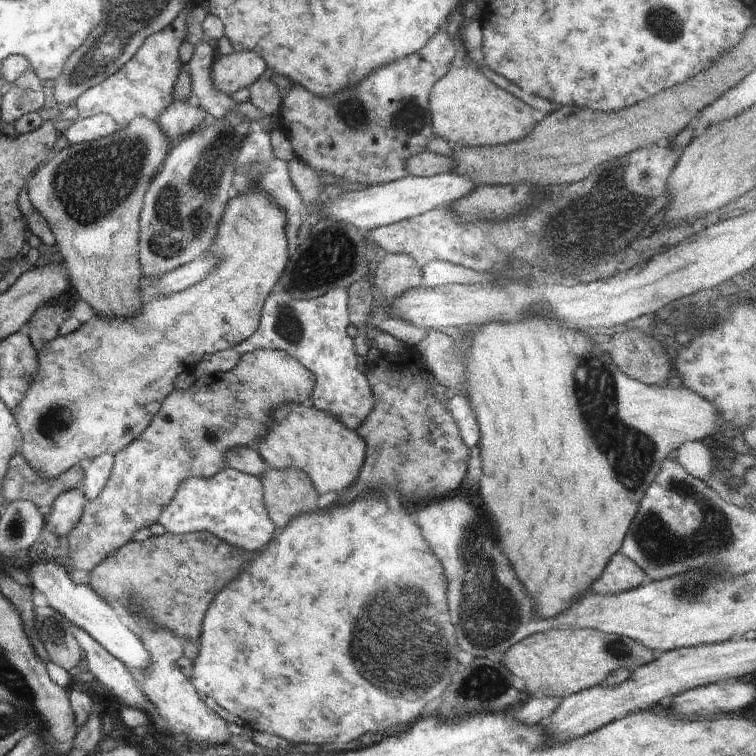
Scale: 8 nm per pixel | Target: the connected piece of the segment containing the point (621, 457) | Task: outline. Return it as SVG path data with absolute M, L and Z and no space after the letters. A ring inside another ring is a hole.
M540 302L536 310L532 308L526 318L516 320L514 324L504 322L488 322L480 328L472 329L472 350L468 350L468 400L476 414L476 420L480 424L482 432L482 476L479 481L480 496L488 508L490 514L494 514L498 522L498 534L500 542L504 544L504 554L512 562L516 570L516 578L526 586L530 592L530 600L534 600L534 616L540 616L542 620L560 614L566 604L570 604L582 590L594 584L604 572L604 568L610 562L610 556L621 548L626 532L636 516L640 502L648 489L648 486L656 480L662 464L673 450L679 450L687 441L704 441L705 438L716 434L720 430L720 412L716 404L698 396L696 392L678 386L667 388L666 385L646 386L638 380L626 378L624 372L620 372L612 358L605 354L603 346L592 342L592 336L586 336L585 330L568 328L566 324L560 324L556 320L550 320L546 312L550 306Z

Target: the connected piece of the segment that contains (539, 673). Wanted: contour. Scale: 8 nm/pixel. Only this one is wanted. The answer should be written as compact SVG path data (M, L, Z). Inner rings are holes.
M580 629L576 631L550 630L544 634L536 633L534 636L528 636L528 638L524 638L524 640L518 642L509 650L506 650L502 654L502 663L510 673L524 680L525 690L534 695L534 697L564 699L566 696L582 690L602 685L612 672L618 672L620 668L634 668L634 664L638 664L638 666L650 664L650 662L656 660L662 654L664 654L662 650L653 651L636 640L617 636L613 633L602 633L595 629Z

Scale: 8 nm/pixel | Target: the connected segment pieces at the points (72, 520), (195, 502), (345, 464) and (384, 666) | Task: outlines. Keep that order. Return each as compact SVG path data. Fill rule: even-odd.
M72 488L72 490L58 496L51 505L50 514L45 518L48 531L56 537L66 536L68 532L72 532L74 526L82 518L87 502L79 488Z
M224 467L208 479L191 477L183 481L174 499L166 506L158 524L173 534L210 532L230 546L254 552L272 540L274 524L270 520L264 503L264 486L256 476Z
M294 402L280 404L272 412L270 430L255 447L271 468L286 470L292 467L304 472L319 495L348 488L360 474L366 459L366 444L354 430L340 424L340 420L328 412Z
M371 490L368 494L358 496L358 498L354 498L352 502L346 502L346 504L332 504L326 509L316 509L314 512L308 512L308 514L298 514L298 516L294 516L294 518L290 520L290 524L288 524L266 548L262 548L262 550L250 560L250 564L246 566L246 570L244 570L242 574L238 574L230 584L226 584L226 588L222 588L222 592L218 592L216 600L214 600L214 602L210 604L210 608L206 610L204 624L202 624L202 634L200 634L200 638L198 638L200 650L198 650L196 660L193 660L192 668L188 670L188 674L190 674L190 678L192 678L191 682L197 692L202 692L202 694L205 694L207 697L214 698L216 704L218 704L220 708L224 708L224 710L228 710L230 714L234 714L234 716L242 718L244 722L248 722L248 726L250 726L252 730L262 730L262 732L278 734L278 736L282 736L282 738L286 738L286 740L290 740L290 742L302 742L302 744L314 744L314 746L336 744L336 742L348 744L348 742L360 738L362 734L366 734L367 732L386 732L388 728L398 726L398 724L394 724L395 721L400 721L400 726L402 726L404 717L406 717L409 724L416 722L421 717L422 708L424 708L428 702L440 698L440 694L442 694L442 692L446 690L446 686L452 682L452 676L454 676L454 672L456 672L456 668L458 668L458 658L456 658L456 654L460 652L460 648L458 648L458 642L456 642L454 626L452 626L450 616L448 616L448 600L446 600L447 579L442 570L442 564L440 564L438 558L430 552L430 546L428 546L426 540L422 538L422 532L415 524L412 512L406 512L404 508L398 508L398 510L390 508L386 500L387 494L374 494L374 491L378 490Z

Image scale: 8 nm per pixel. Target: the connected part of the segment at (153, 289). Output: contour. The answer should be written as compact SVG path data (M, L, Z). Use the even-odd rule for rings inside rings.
M202 256L193 262L178 266L166 274L162 274L158 280L152 280L148 276L140 278L140 298L157 298L169 296L174 292L182 292L198 282L202 282L212 270L214 270L214 256Z

